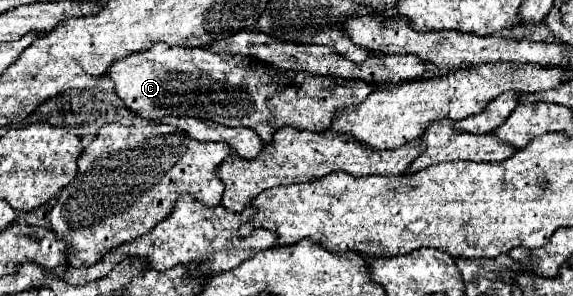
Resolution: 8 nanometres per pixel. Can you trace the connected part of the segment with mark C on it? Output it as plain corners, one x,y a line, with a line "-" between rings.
157,43
153,51
139,51
131,53
121,61
115,61
107,69
107,77
115,85
115,93
125,103
125,107
143,119
159,121
167,115
175,117
197,117
205,121
217,121
219,125
227,127
249,127
253,129
265,143
273,141
273,135
289,125
293,129
309,129
315,133
323,133
331,127
333,119
345,111
345,107
357,107
363,99
373,91
371,85
361,81
347,81
347,79
333,79
333,77
313,77
309,73
287,73
293,75
293,85
285,87
279,79
285,75
271,73
261,63
251,61
249,57
241,55
217,55
211,53
207,47
169,47
165,43

